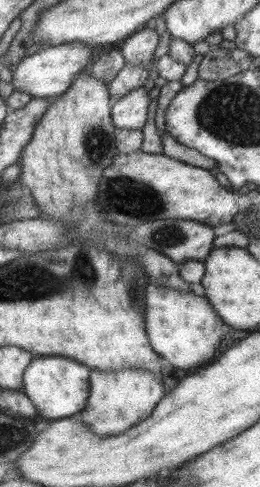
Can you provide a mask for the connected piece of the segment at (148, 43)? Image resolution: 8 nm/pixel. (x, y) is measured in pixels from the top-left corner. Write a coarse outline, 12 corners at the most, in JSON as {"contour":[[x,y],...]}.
{"contour":[[147,27],[119,44],[125,63],[147,65],[158,33]]}

